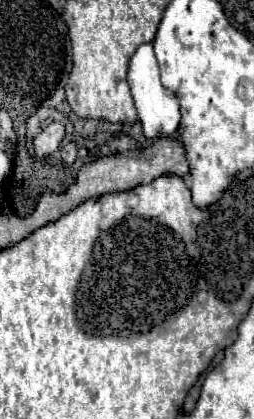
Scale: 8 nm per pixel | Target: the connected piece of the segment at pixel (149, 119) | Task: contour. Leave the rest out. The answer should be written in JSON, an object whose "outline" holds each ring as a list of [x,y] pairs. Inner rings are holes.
{"outline":[[[142,44],[132,60],[130,60],[130,68],[128,68],[128,86],[138,110],[138,120],[142,122],[142,130],[146,138],[160,138],[160,136],[170,136],[174,132],[178,132],[182,128],[182,114],[180,114],[180,100],[178,96],[164,88],[160,84],[160,70],[158,70],[158,62],[156,62],[156,54],[152,44]]]}

